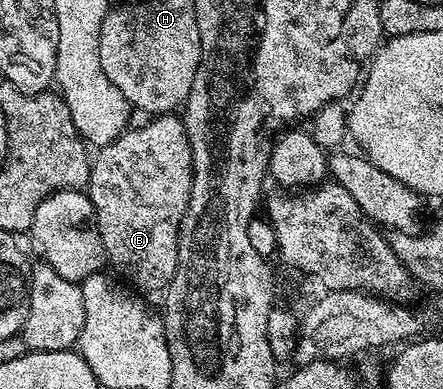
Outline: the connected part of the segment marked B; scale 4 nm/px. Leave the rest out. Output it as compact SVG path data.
M175 113L158 114L149 117L147 121L145 126L133 125L124 133L119 134L113 142L101 146L95 151L90 162L86 187L88 199L94 204L94 212L98 220L98 232L102 236L102 244L104 245L105 259L110 263L110 266L113 266L113 268L111 267L113 271L121 270L125 274L123 277L140 292L145 292L144 290L163 291L170 284L170 280L178 268L178 232L182 224L182 216L190 204L190 188L192 187L192 153L190 152L190 140L186 136L183 117L177 116Z

